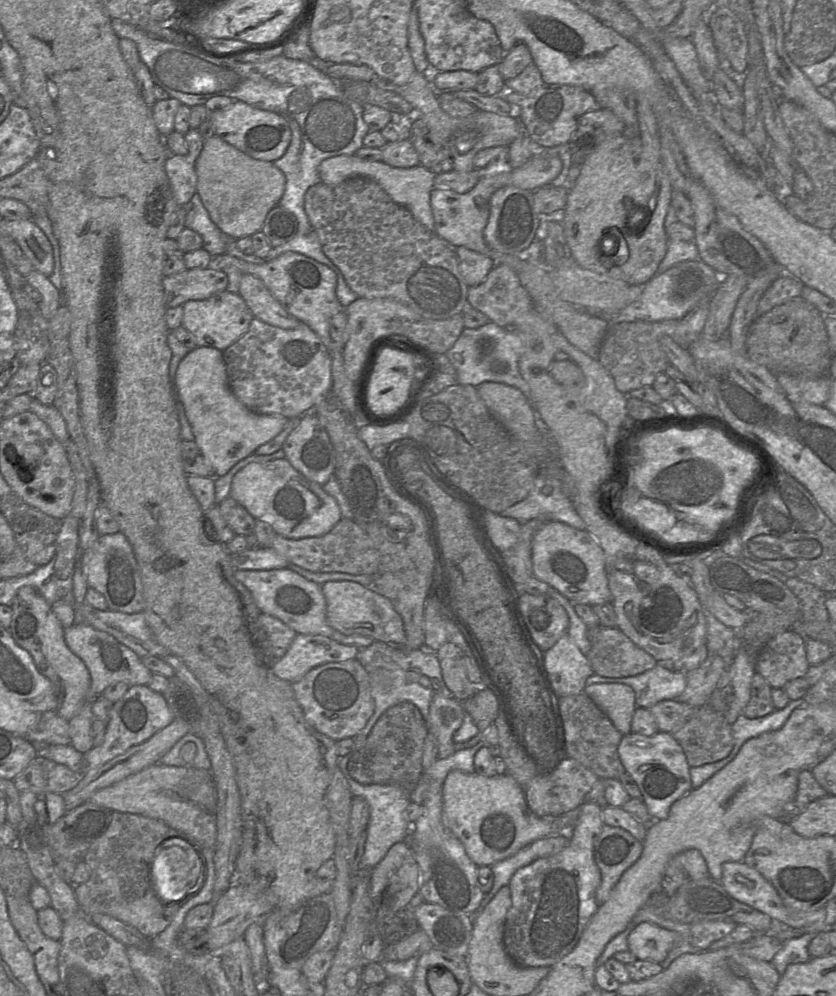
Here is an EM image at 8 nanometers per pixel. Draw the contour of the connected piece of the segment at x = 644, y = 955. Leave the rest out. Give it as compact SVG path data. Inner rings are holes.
M641 922L628 936L629 950L641 960L664 961L680 935L650 922Z

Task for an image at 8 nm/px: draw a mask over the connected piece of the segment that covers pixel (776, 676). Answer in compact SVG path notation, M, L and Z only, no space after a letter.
M787 629L761 649L755 669L771 688L782 688L786 683L805 676L810 667L805 640L802 635Z

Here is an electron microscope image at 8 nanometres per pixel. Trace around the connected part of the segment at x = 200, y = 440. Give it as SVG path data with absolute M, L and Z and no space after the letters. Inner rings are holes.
M197 346L180 362L174 390L182 403L200 453L214 469L215 476L227 474L239 461L276 437L289 419L282 415L259 414L247 409L233 394L223 352Z

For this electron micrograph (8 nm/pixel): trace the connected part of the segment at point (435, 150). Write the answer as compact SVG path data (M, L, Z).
M414 116L411 124L410 141L419 155L420 164L435 174L450 172L454 160L448 148L435 143L423 119Z

